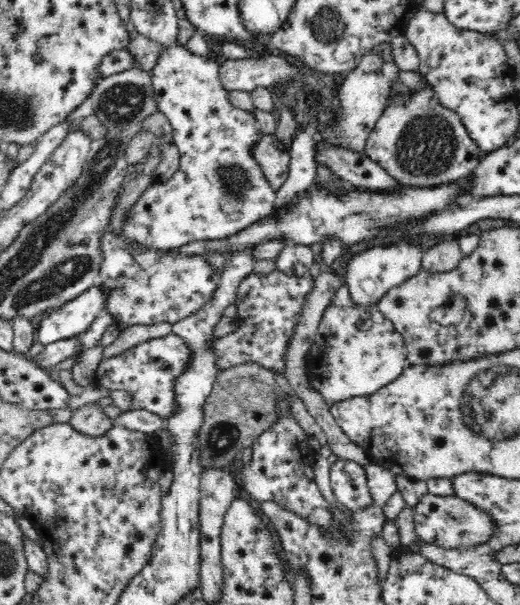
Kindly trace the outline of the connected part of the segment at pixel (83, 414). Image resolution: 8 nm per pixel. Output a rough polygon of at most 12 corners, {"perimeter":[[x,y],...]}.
{"perimeter":[[90,404],[73,412],[68,424],[96,439],[115,423]]}

